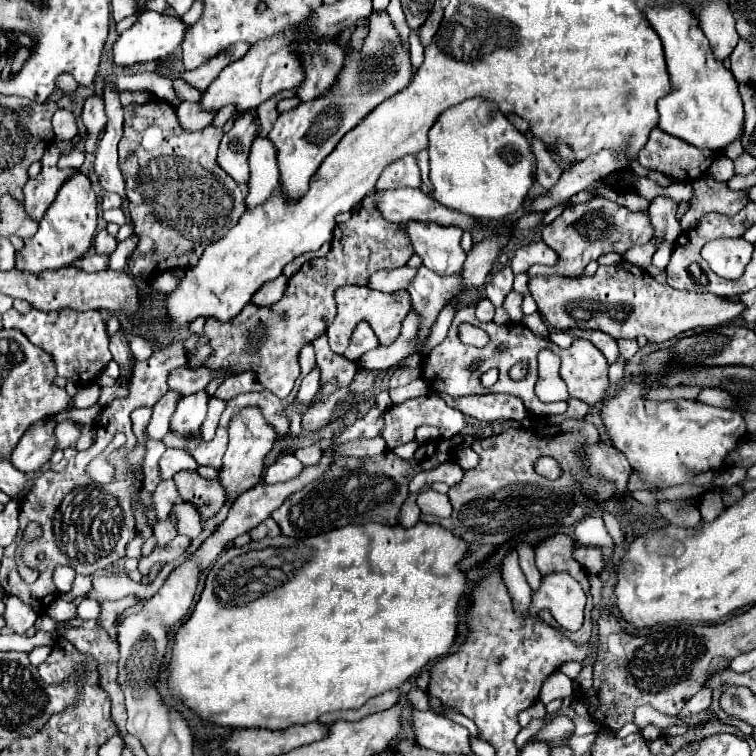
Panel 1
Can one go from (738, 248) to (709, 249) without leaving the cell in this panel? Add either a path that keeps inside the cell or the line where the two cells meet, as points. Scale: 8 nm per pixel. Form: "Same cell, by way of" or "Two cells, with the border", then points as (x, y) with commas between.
Same cell, by way of (723, 253)

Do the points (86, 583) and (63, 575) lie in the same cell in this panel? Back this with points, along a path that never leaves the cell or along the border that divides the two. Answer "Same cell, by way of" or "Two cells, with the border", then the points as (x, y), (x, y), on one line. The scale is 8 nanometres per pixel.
Two cells, with the border (64, 594), (71, 591), (73, 582), (75, 580), (75, 576), (77, 574)

